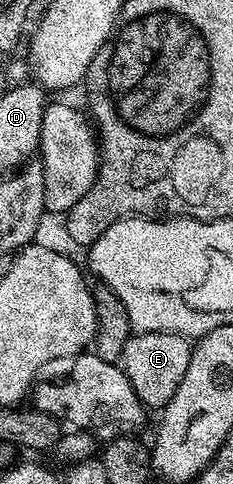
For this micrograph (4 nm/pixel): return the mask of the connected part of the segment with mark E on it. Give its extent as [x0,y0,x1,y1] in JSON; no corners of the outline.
[120,332,191,412]

